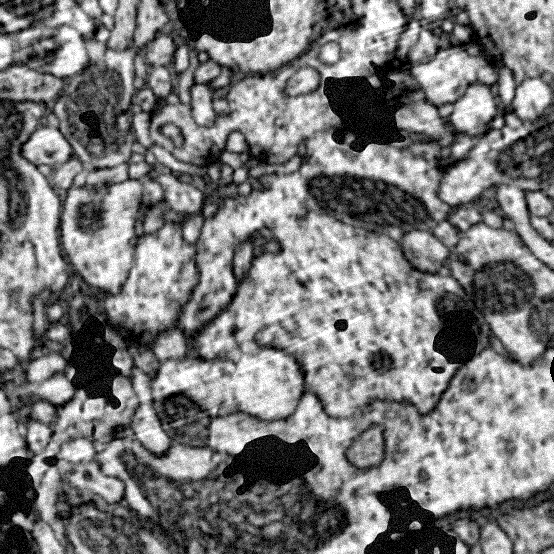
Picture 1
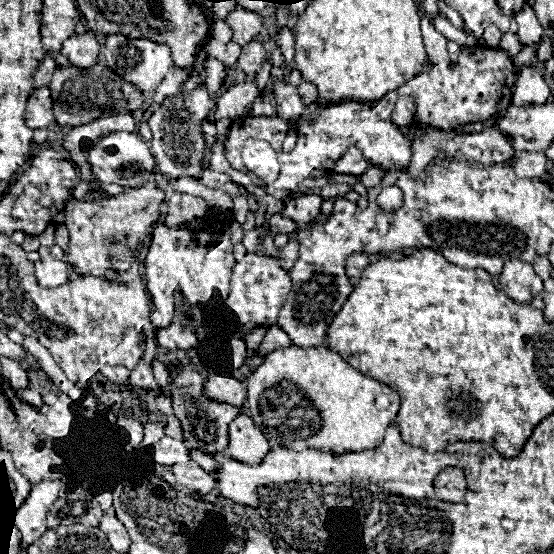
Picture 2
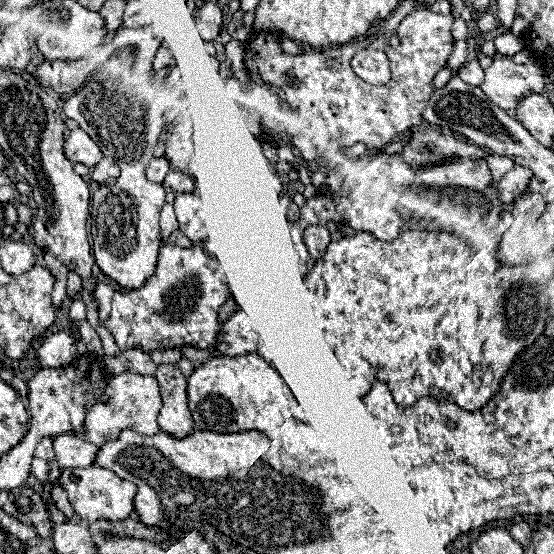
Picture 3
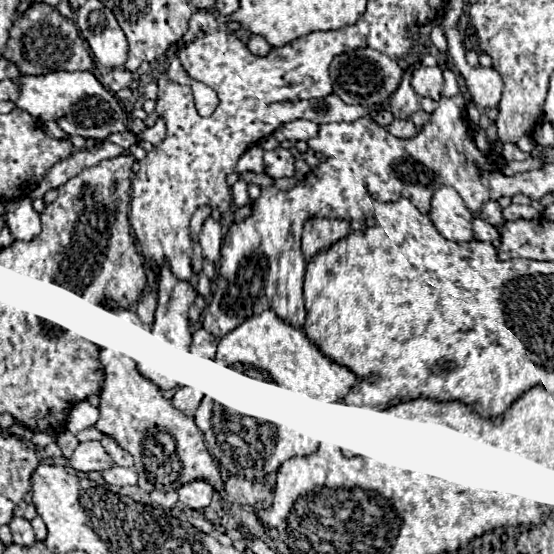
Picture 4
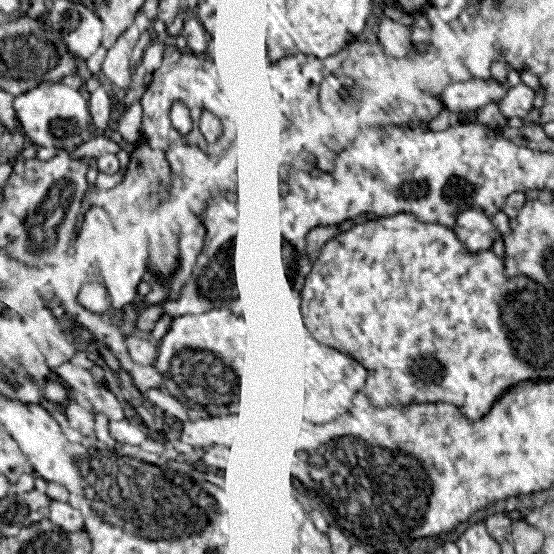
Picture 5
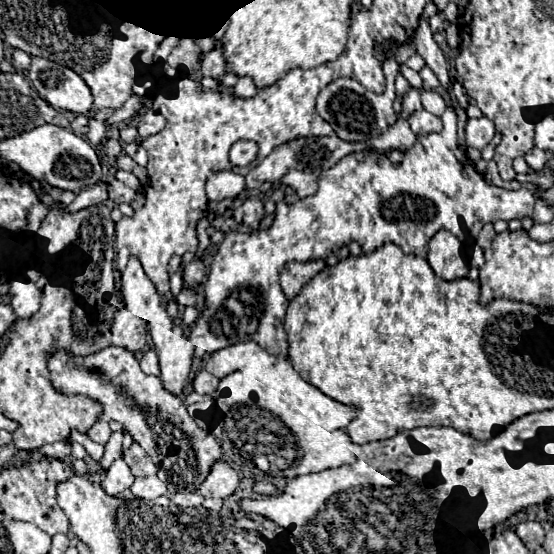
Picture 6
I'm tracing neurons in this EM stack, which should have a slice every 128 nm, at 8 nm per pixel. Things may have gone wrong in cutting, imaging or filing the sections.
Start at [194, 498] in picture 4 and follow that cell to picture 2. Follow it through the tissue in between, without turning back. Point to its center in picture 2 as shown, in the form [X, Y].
[249, 445]

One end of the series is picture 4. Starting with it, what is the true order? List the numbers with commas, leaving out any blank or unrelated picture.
4, 6, 5, 2, 1, 3

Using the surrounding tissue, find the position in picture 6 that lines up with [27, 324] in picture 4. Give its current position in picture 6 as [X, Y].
[49, 365]

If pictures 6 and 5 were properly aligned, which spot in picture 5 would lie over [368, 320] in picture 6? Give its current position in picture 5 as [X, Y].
[390, 283]

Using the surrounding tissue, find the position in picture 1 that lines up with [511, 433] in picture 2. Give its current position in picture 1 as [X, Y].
[431, 391]

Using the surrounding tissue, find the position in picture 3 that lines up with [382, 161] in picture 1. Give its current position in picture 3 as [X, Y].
[453, 163]

